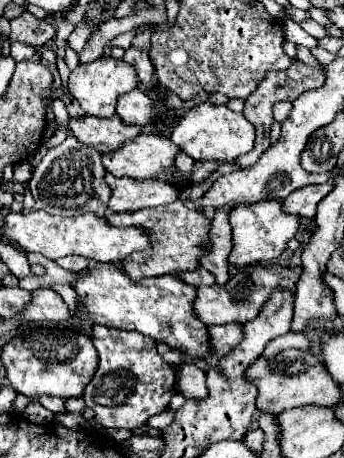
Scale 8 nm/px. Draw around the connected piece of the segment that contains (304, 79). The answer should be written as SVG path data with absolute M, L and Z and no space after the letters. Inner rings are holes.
M294 60L294 64L288 68L288 70L282 70L282 72L268 72L268 76L264 78L264 82L260 82L260 86L246 98L246 104L244 104L244 116L256 126L256 144L252 148L252 158L240 158L238 164L242 166L252 166L266 150L268 150L268 132L270 132L270 126L274 122L272 118L272 106L280 100L288 100L288 102L294 102L300 94L308 92L308 90L316 90L320 86L324 86L324 70L320 68L310 68L306 64L302 64L300 60Z

